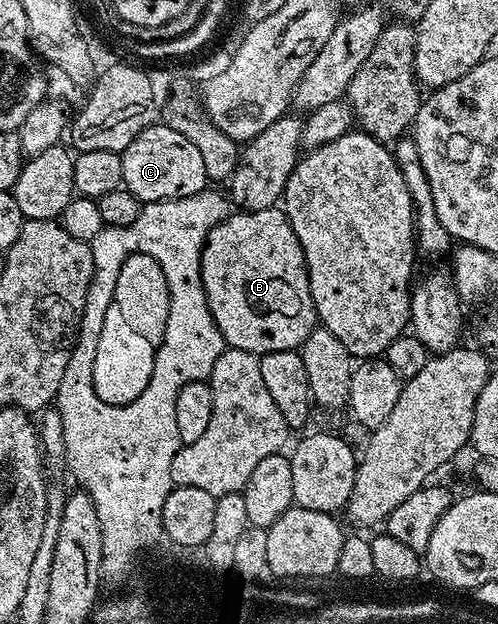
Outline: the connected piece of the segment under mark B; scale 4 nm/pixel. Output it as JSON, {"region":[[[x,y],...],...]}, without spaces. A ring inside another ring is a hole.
{"region":[[[280,206],[258,211],[238,210],[215,225],[201,248],[201,276],[211,317],[215,325],[219,325],[219,333],[229,347],[258,357],[276,351],[296,351],[307,341],[313,328],[318,326],[303,249]]]}

